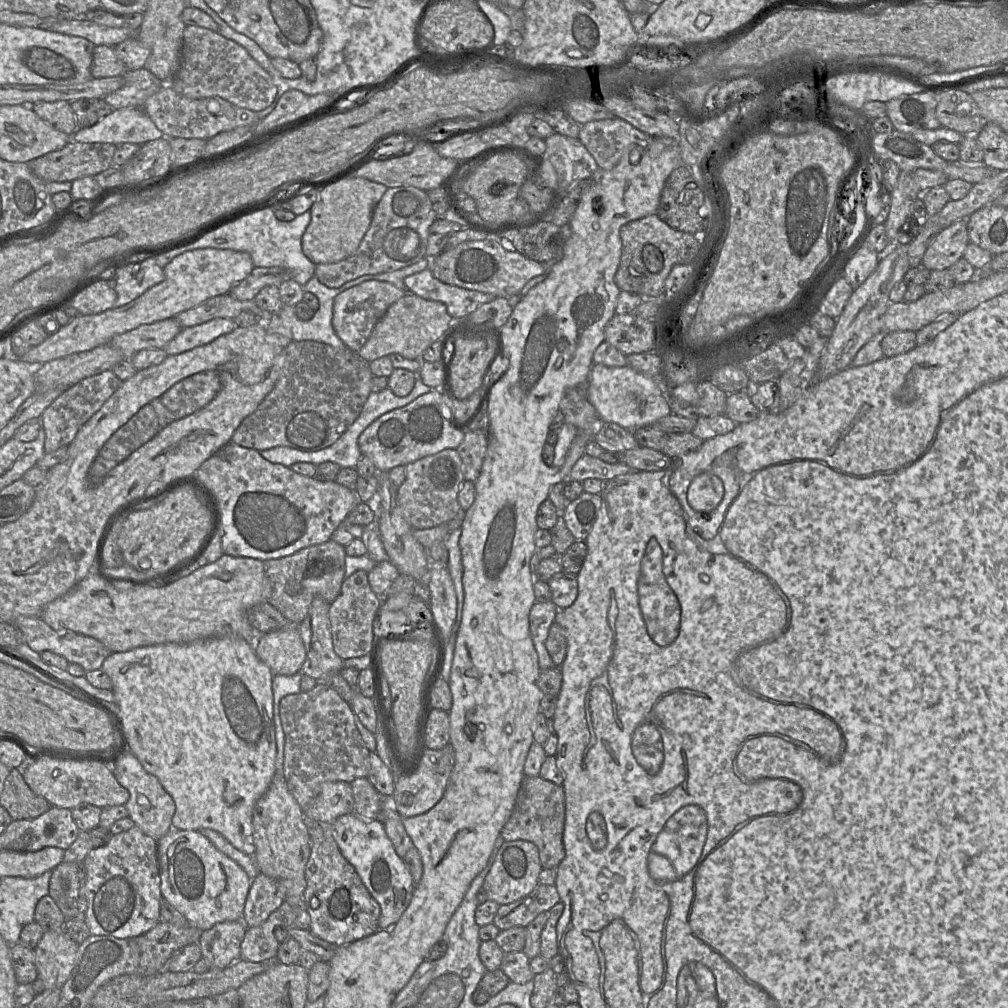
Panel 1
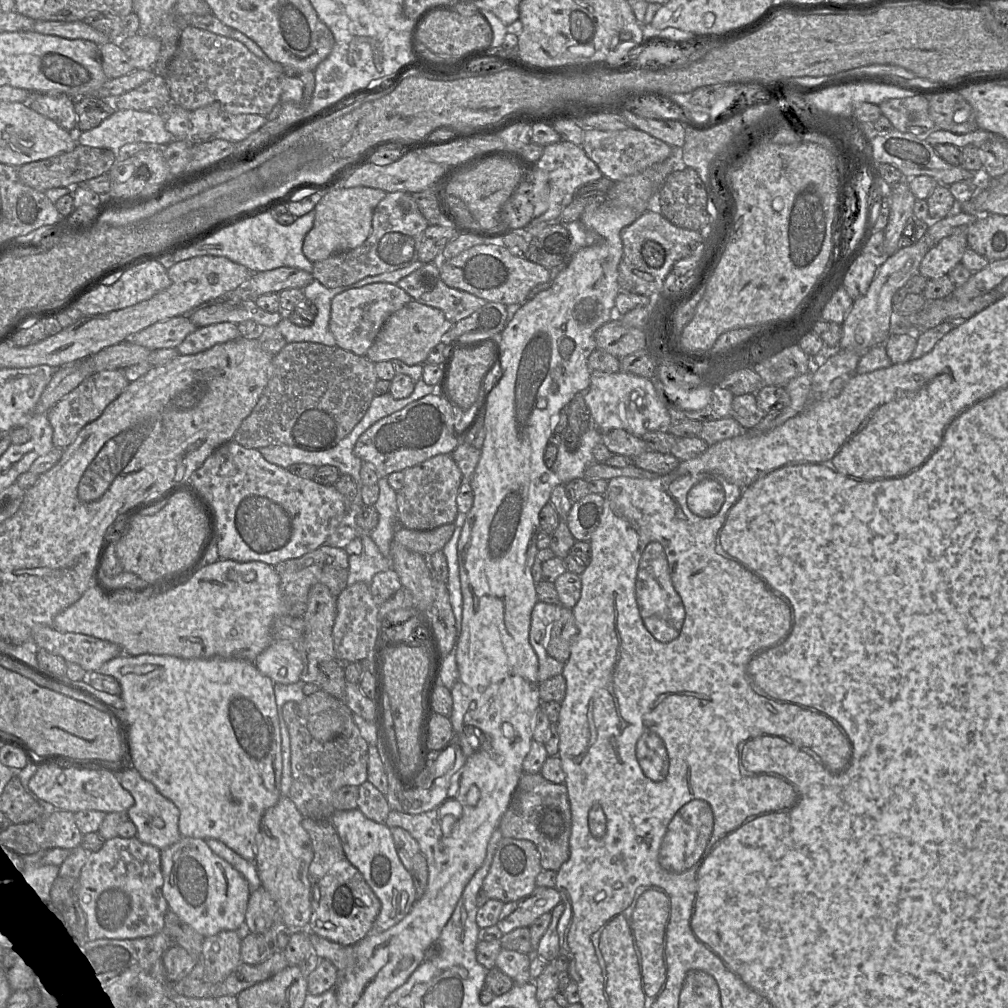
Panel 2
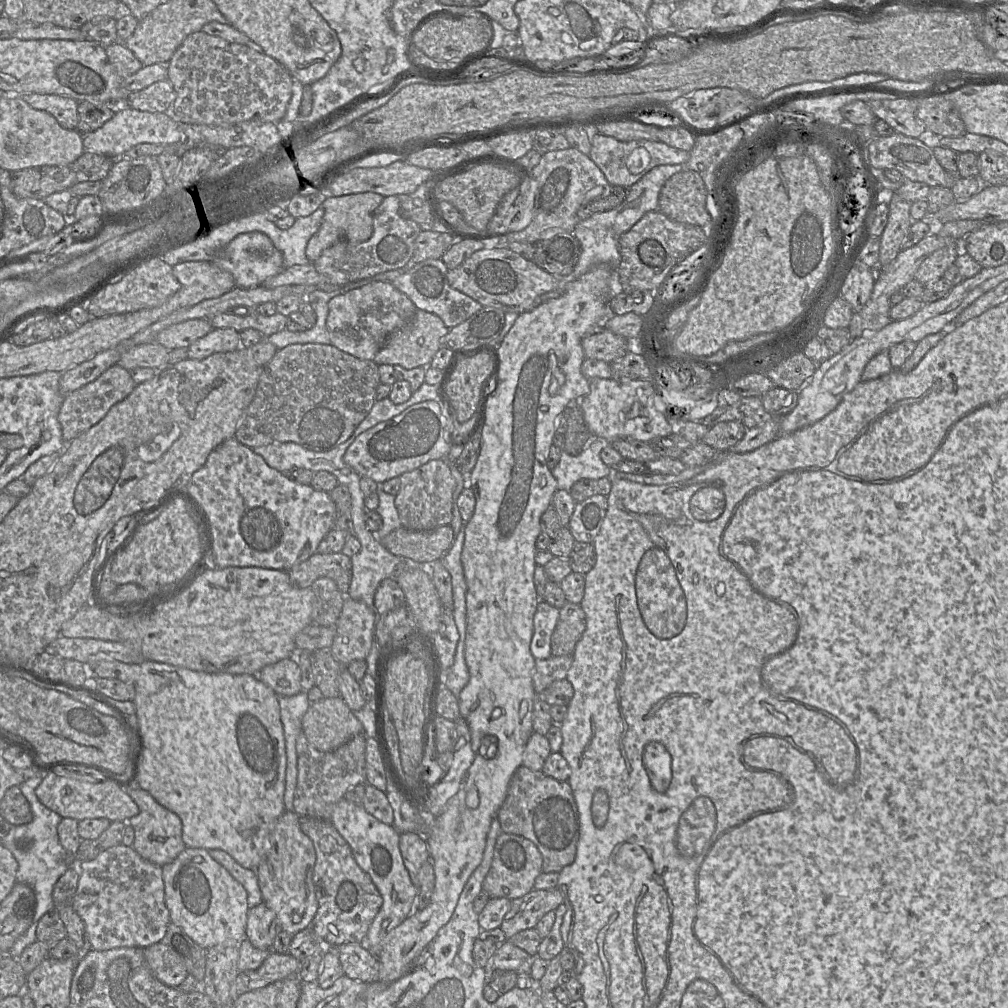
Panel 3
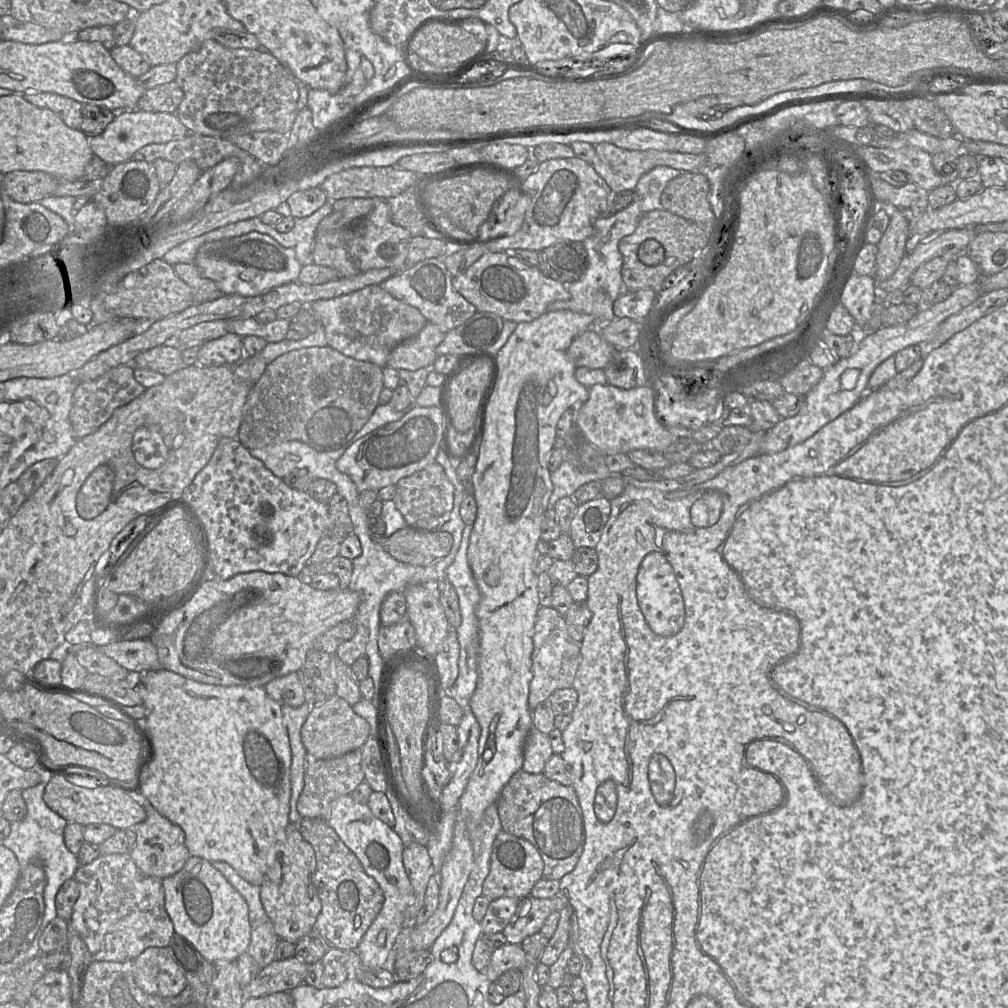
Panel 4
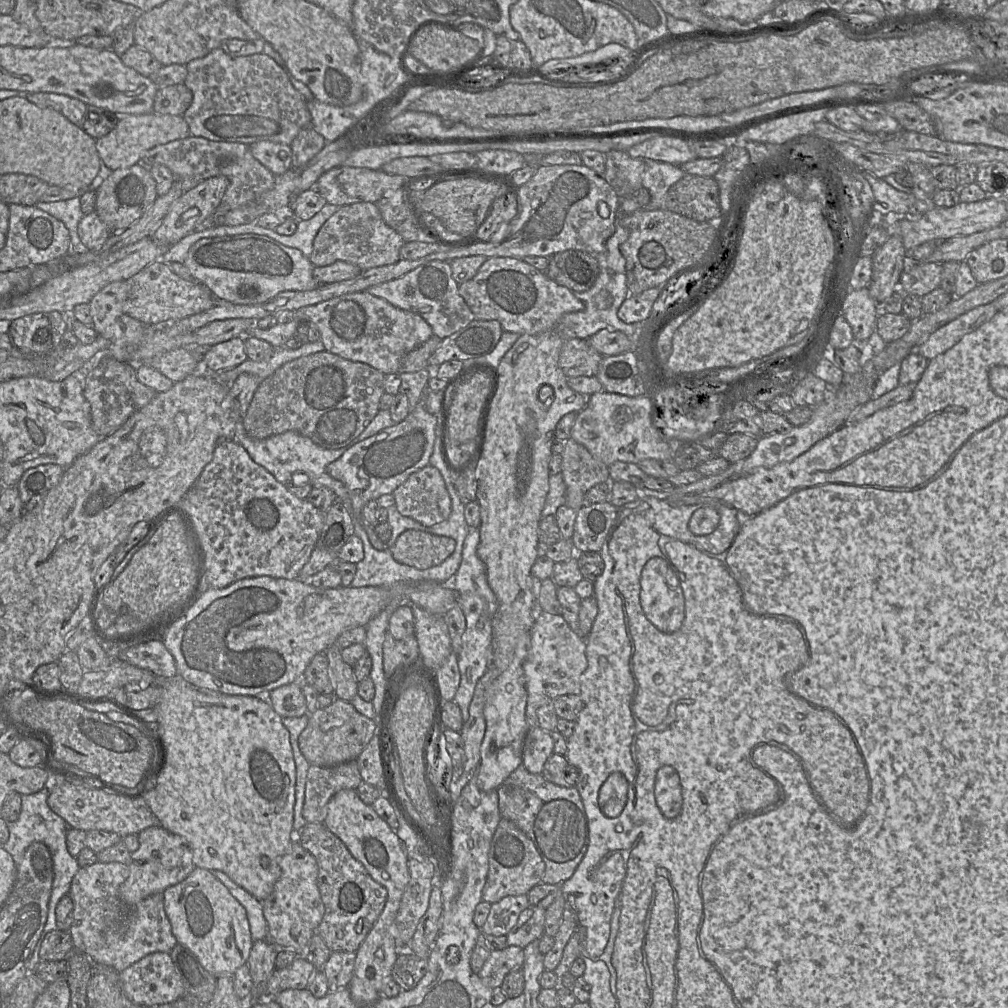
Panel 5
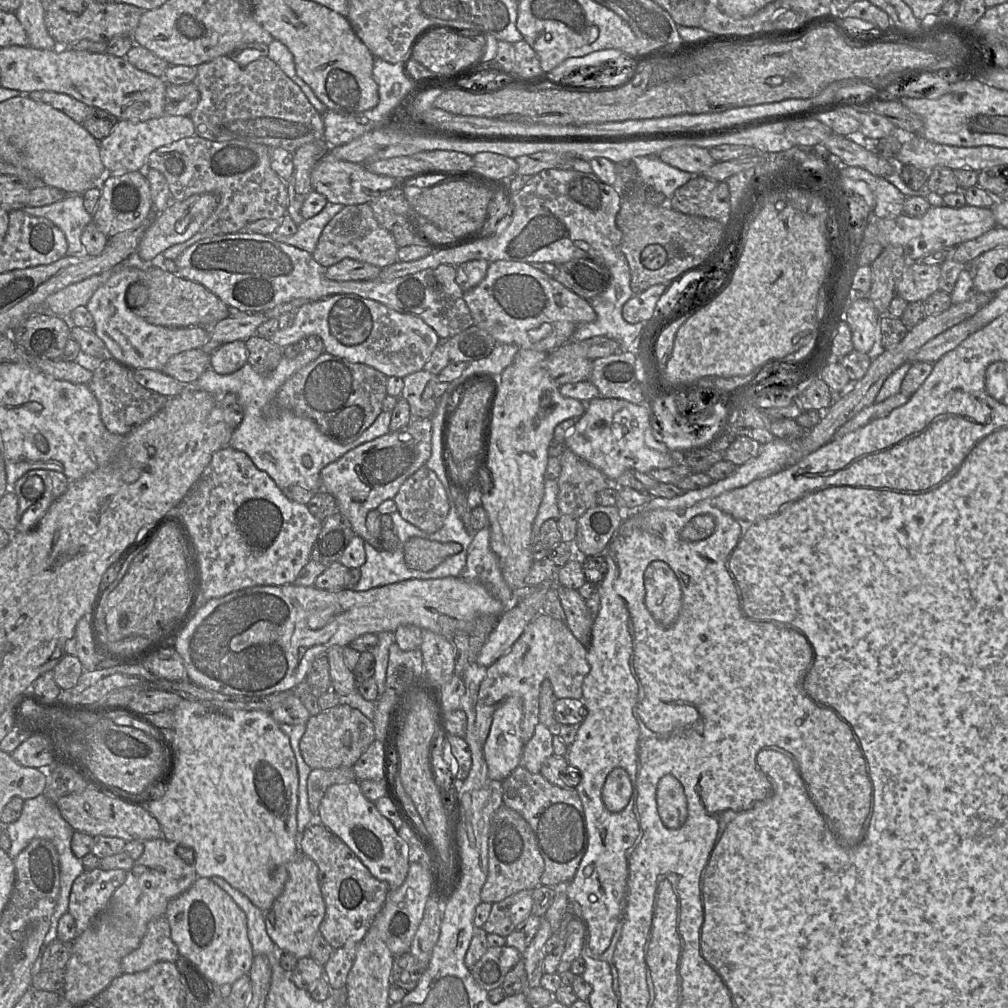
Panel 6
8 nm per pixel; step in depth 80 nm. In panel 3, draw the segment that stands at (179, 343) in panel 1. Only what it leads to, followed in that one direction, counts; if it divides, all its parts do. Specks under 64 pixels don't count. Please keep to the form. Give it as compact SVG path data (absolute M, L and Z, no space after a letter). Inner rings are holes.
M214 328L188 347L188 358L204 359L214 353L231 352L241 347L240 333L233 328Z

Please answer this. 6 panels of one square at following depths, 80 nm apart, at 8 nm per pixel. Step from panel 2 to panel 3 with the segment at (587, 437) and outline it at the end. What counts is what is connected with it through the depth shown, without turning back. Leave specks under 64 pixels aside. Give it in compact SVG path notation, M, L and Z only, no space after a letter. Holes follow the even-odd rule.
M593 436L592 442L578 456L570 456L561 451L558 464L551 470L557 480L558 489L569 491L579 480L609 477L611 468L605 465L600 457L600 452L608 445L608 440Z

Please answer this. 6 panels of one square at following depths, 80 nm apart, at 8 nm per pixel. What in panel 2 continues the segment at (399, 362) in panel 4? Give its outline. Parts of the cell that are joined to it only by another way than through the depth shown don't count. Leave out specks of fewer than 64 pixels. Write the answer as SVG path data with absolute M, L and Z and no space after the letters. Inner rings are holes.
M412 299L387 319L374 343L368 349L366 357L373 363L393 359L400 360L410 366L426 363L429 352L440 342L446 342L445 335L453 325L441 310Z

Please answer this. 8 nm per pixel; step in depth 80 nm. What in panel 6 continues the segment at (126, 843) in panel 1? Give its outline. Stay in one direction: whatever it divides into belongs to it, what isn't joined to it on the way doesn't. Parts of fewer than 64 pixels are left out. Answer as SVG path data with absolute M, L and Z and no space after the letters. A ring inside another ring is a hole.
M121 869L84 871L74 881L68 912L75 920L78 935L92 924L108 905L114 891L124 884L127 872ZM165 916L150 921L140 945L123 958L123 973L137 973L147 970L158 962L175 963L180 956L170 934L170 926Z

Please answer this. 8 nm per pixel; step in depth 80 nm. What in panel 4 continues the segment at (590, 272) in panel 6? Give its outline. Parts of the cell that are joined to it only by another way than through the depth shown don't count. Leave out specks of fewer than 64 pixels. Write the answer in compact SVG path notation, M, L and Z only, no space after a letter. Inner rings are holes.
M561 241L538 253L538 269L561 283L578 281L588 267L588 256L582 242Z

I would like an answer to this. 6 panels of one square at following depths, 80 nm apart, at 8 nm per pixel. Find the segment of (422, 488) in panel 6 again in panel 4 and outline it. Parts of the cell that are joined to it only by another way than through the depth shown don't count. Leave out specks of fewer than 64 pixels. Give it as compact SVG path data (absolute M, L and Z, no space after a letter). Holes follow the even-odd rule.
M434 462L396 483L393 500L408 527L419 530L438 530L449 519L453 509L454 487L443 467Z

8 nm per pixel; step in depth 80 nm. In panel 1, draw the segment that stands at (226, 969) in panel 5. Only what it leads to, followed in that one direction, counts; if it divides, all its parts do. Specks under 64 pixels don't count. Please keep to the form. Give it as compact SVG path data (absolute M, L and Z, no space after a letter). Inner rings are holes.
M172 827L157 841L157 857L162 897L173 905L190 925L205 931L220 922L242 920L252 881L240 865L219 851L202 833Z

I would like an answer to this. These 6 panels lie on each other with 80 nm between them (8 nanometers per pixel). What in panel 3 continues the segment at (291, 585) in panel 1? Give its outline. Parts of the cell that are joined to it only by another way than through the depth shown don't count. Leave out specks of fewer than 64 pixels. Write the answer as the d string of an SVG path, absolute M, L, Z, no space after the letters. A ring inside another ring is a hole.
M342 552L320 554L314 553L307 560L293 566L288 570L291 582L299 588L311 587L312 583L320 577L334 580L338 589L347 595L351 577L351 559Z

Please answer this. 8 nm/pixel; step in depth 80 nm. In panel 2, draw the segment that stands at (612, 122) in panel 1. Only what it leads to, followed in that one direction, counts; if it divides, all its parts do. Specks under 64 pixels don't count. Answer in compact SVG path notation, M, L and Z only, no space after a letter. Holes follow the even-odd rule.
M631 126L624 130L614 131L586 128L583 131L582 148L602 174L614 182L639 174L674 154L674 148L669 144Z

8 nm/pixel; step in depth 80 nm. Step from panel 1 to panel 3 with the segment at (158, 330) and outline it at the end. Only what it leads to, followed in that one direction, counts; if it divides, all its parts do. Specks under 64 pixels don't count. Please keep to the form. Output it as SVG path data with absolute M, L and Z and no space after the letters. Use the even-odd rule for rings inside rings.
M190 319L162 330L154 342L163 345L169 350L188 348L213 329L214 327L208 319Z

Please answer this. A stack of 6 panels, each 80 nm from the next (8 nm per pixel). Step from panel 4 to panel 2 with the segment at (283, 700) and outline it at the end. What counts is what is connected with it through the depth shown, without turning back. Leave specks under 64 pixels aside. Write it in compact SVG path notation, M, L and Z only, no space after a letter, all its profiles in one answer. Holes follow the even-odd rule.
M274 640L255 660L258 670L274 683L293 684L300 680L303 660L295 645Z

